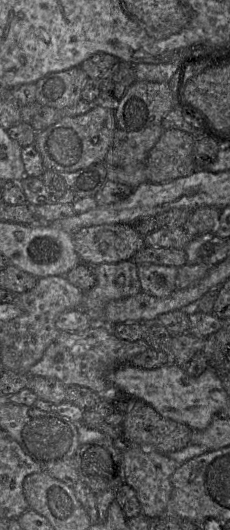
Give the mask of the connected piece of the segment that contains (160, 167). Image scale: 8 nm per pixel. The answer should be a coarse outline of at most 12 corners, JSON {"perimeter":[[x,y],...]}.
{"perimeter":[[166,129],[145,161],[148,182],[197,170],[195,138]]}

